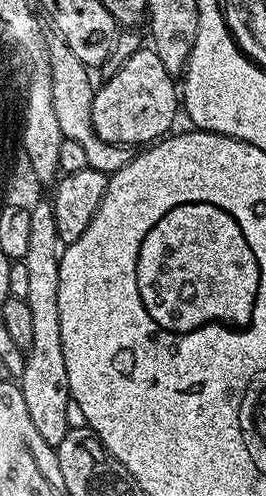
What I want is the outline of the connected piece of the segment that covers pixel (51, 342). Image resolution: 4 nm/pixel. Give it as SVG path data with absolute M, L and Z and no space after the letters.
M42 197L37 205L30 210L31 227L29 228L27 255L25 266L27 267L28 290L24 300L31 309L32 316L32 340L31 345L25 353L25 366L23 375L19 378L23 403L27 403L27 411L40 437L56 447L63 443L63 435L70 431L67 423L67 407L71 404L69 395L69 384L67 383L67 363L63 363L63 343L59 335L59 263L61 262L61 250L63 248L59 239L59 227L55 227L55 215L52 202Z

